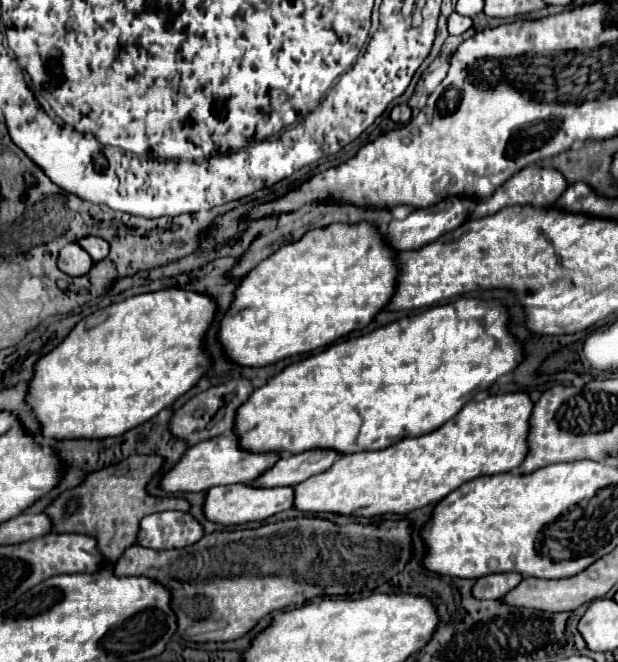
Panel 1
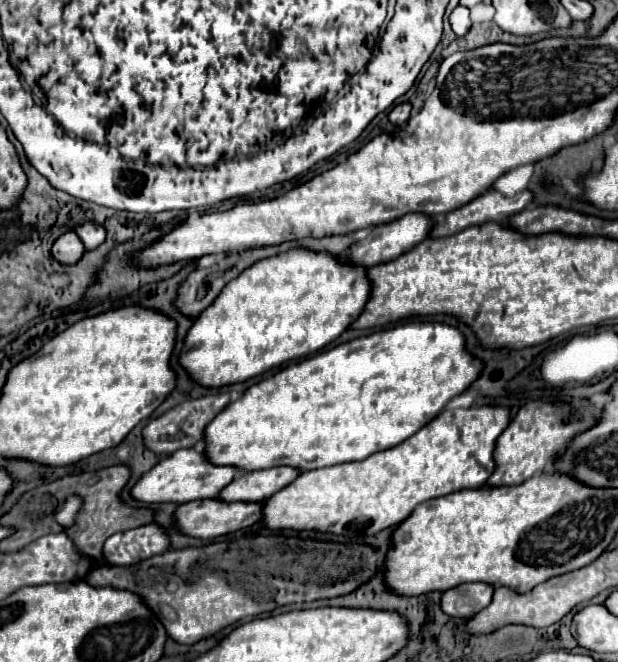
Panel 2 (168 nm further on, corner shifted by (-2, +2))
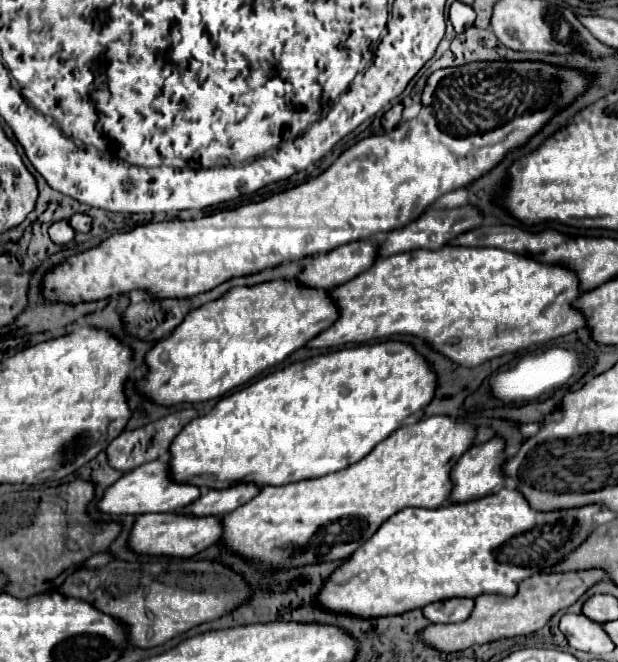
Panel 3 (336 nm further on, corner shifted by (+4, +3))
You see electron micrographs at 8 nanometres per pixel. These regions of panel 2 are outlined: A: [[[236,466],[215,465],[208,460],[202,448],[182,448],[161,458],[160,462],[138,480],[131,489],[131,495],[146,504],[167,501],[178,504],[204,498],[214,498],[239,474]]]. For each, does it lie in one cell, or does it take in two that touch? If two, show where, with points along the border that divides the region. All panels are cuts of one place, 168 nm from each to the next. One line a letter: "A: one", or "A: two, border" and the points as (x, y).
A: one

